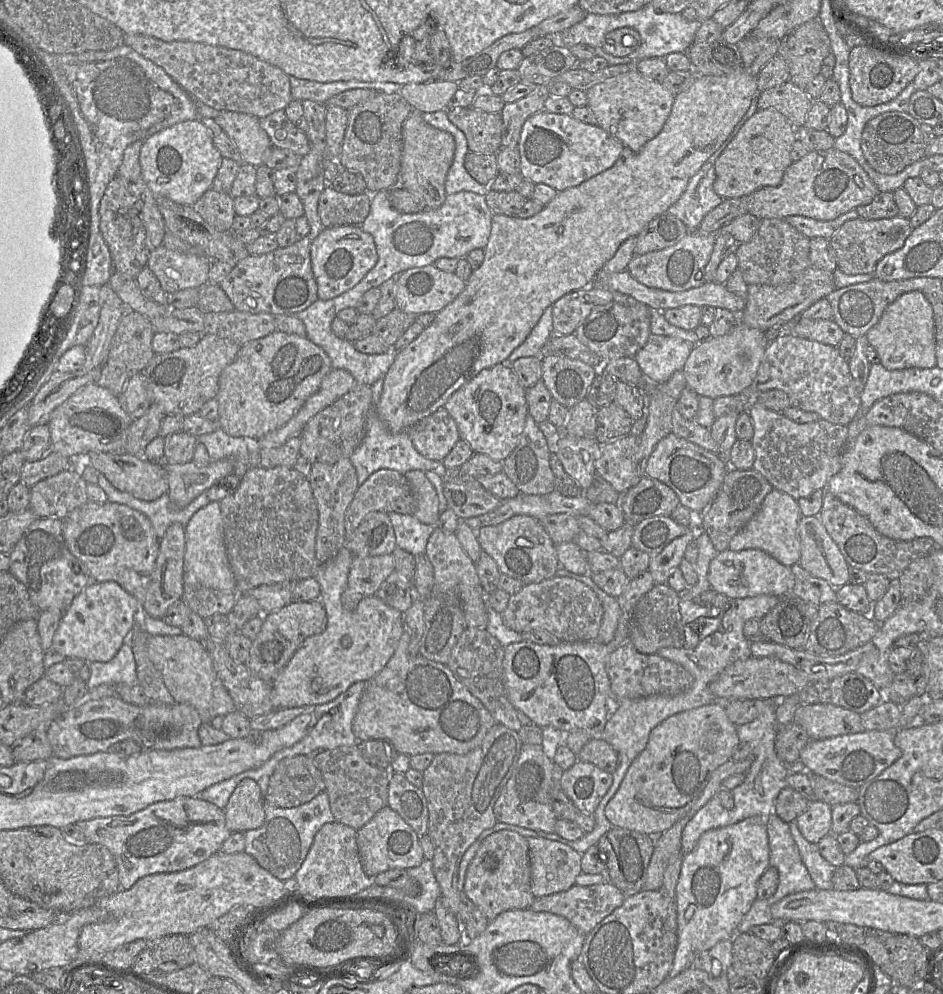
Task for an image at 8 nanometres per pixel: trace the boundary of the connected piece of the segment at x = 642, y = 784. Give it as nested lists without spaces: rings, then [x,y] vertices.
[[[713,702],[669,716],[651,730],[645,748],[632,761],[618,790],[607,803],[606,818],[612,827],[656,837],[689,811],[713,771],[731,759],[739,743],[737,726],[728,719],[724,702]]]

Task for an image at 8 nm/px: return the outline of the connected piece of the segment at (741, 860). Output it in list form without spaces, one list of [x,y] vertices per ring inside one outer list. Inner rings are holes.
[[[752,816],[732,825],[705,831],[695,847],[682,857],[681,871],[675,889],[677,911],[677,947],[667,978],[673,978],[691,967],[694,953],[707,950],[723,940],[733,939],[743,916],[757,899],[757,883],[769,865],[770,850],[766,816]]]

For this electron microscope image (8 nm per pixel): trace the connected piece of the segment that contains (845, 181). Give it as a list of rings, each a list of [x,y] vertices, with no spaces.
[[[835,148],[809,151],[787,167],[778,186],[760,188],[747,197],[748,213],[760,221],[792,215],[829,221],[869,204],[878,192],[875,183],[848,153]]]

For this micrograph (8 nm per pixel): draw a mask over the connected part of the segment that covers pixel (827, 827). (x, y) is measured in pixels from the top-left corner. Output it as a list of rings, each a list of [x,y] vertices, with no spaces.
[[[811,799],[806,810],[794,822],[807,841],[817,844],[824,836],[831,833],[831,812],[832,806],[829,804]]]

